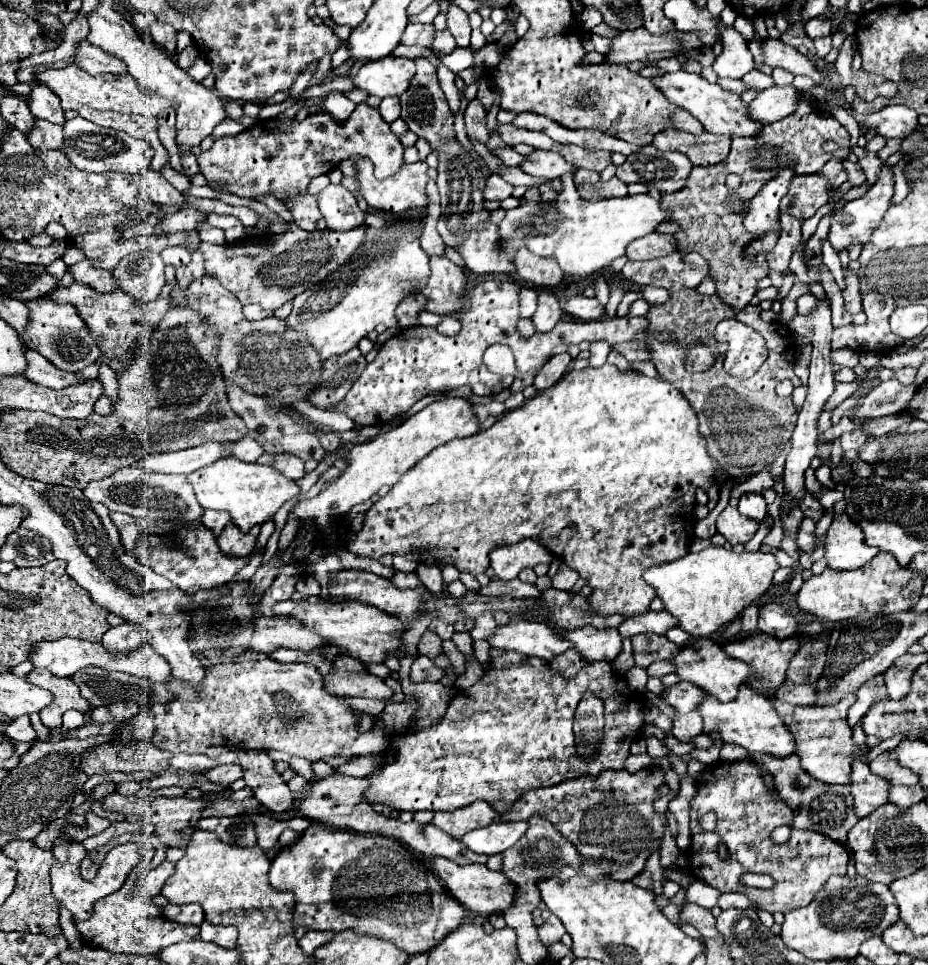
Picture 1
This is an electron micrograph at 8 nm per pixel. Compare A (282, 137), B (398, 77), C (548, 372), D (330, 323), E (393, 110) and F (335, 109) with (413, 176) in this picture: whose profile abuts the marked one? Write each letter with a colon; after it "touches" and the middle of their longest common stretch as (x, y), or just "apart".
A: touches (374, 168)
B: apart
C: apart
D: touches (406, 213)
E: apart
F: apart

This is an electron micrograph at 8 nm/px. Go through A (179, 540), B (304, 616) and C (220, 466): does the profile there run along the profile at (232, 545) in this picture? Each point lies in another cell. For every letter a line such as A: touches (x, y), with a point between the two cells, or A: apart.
A: touches (228, 555)
B: apart
C: touches (239, 528)

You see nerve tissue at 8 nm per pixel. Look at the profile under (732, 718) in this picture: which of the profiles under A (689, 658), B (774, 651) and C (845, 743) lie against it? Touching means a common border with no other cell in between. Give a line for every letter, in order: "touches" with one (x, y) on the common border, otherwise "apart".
A: touches (730, 700)
B: touches (756, 690)
C: touches (786, 725)

